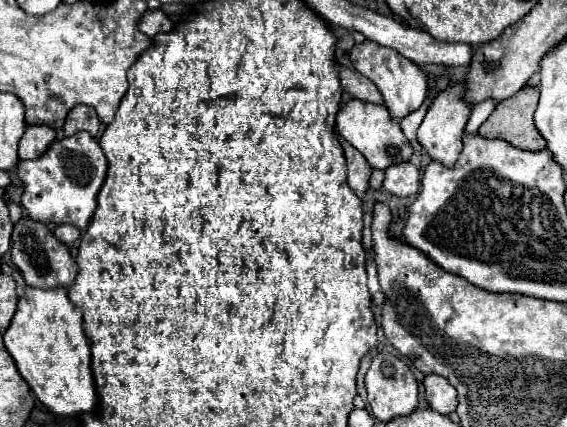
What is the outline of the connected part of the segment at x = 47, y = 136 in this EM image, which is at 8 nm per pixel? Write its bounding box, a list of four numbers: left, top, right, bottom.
[20,125,56,159]

